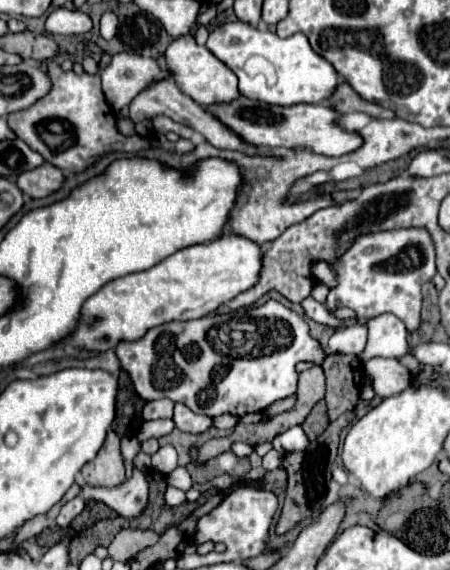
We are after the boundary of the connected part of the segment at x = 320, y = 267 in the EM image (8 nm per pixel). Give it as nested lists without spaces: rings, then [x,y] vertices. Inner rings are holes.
[[[313,262],[313,266],[311,266],[311,272],[315,274],[315,278],[317,278],[319,282],[327,284],[329,288],[333,288],[333,286],[335,286],[335,276],[333,276],[331,268],[329,268],[325,262]]]

